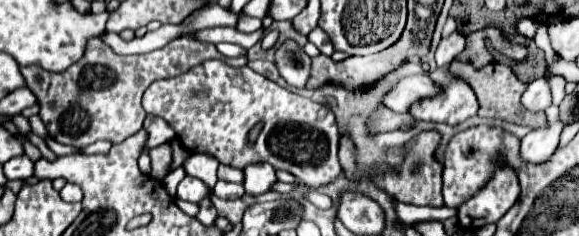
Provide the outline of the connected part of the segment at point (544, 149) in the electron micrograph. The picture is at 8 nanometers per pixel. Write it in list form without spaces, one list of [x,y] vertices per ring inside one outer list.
[[[549,107],[545,113],[547,113],[547,127],[533,129],[521,139],[521,155],[529,163],[543,163],[545,159],[551,157],[551,153],[559,145],[559,137],[563,131],[559,113],[555,107]]]

